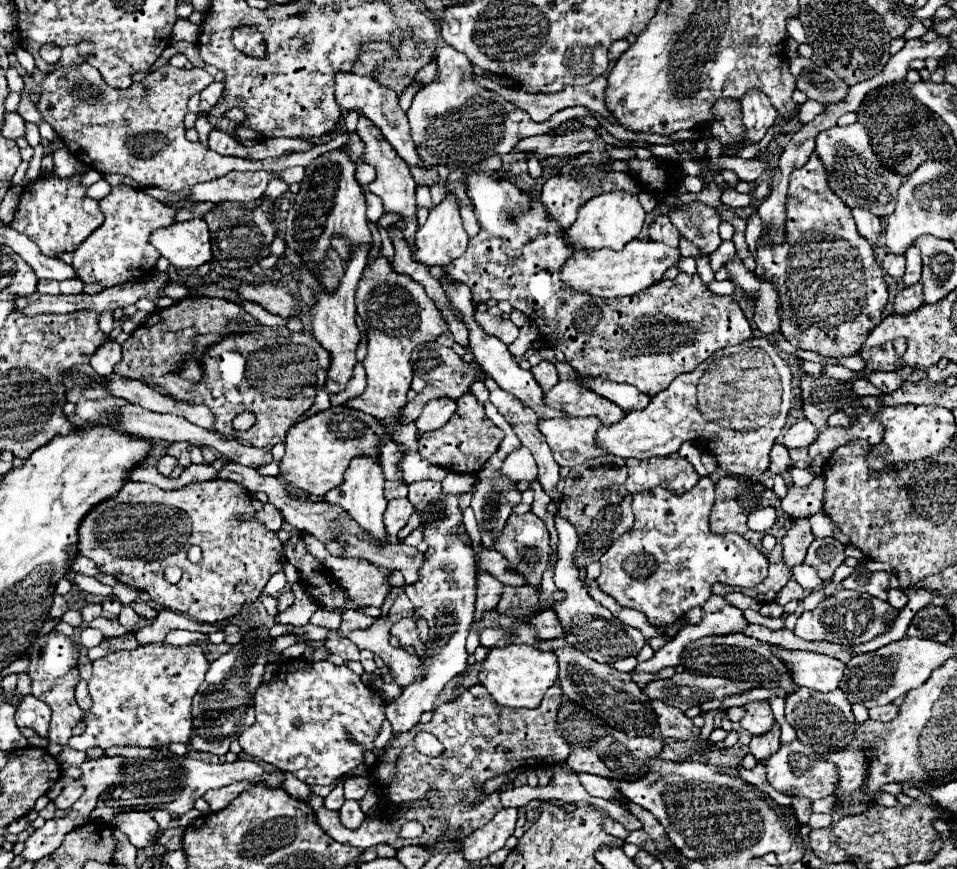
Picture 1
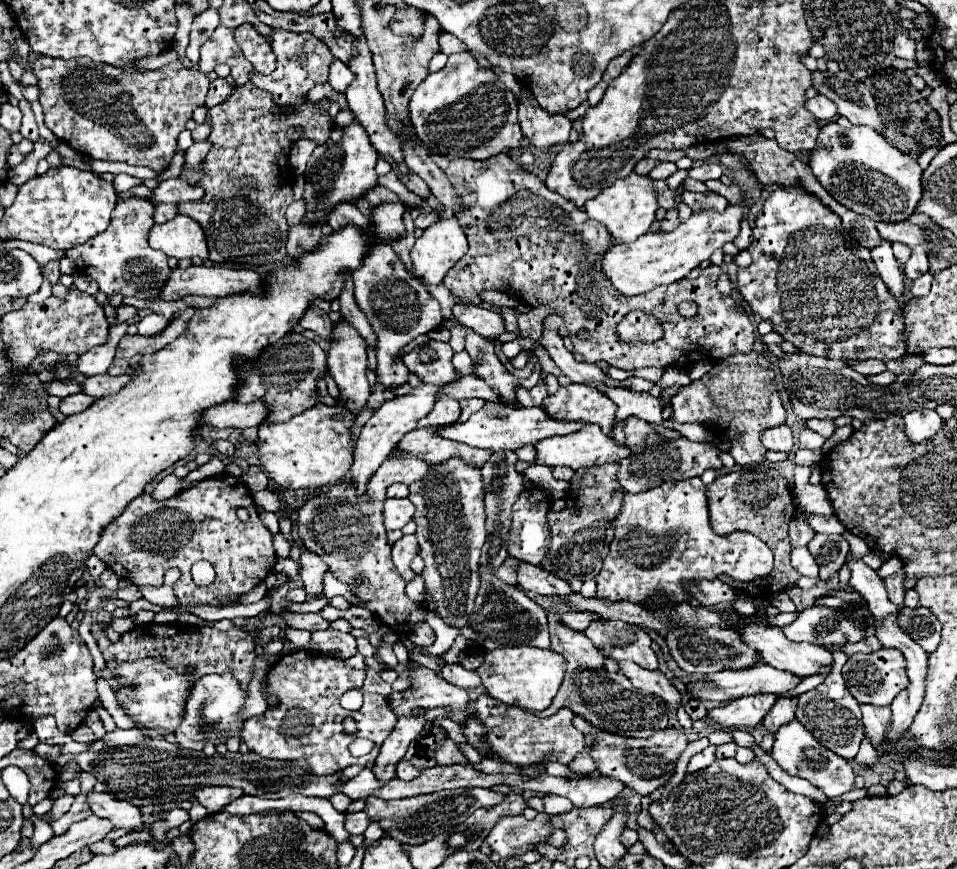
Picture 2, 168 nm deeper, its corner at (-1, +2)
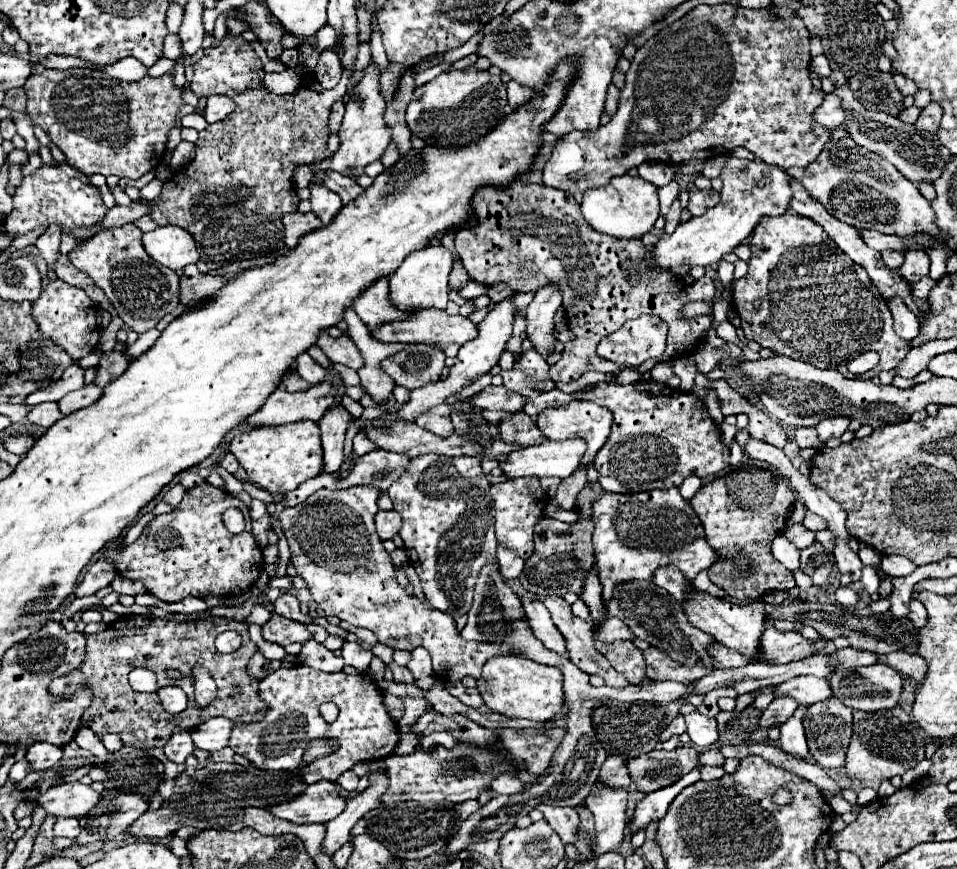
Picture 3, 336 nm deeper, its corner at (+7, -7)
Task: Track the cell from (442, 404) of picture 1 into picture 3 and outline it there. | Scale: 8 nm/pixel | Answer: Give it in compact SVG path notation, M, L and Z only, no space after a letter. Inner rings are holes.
M440 405L440 409L432 409L432 413L424 413L424 417L416 417L414 423L440 437L450 437L454 433L450 421L450 405Z

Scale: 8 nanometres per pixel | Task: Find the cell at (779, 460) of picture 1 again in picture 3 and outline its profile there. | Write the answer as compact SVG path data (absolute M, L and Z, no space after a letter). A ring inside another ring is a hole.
M758 409L756 415L750 415L748 417L748 431L754 439L760 439L760 441L766 441L774 447L784 447L788 437L786 437L786 431L782 429L782 425L778 421L774 421L770 415L766 415L764 411Z

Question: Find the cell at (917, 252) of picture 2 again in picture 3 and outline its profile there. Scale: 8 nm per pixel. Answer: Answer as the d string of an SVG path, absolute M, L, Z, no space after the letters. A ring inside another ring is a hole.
M908 251L904 255L904 263L900 265L898 273L906 279L906 281L920 281L922 277L926 277L930 271L930 259L924 251Z

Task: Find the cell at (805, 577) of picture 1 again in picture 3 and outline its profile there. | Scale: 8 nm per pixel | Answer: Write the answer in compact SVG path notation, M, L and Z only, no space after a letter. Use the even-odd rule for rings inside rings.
M784 533L774 537L774 541L772 541L772 555L782 565L786 565L786 569L790 569L790 571L796 571L800 567L800 561L798 561L800 553L798 553L796 545L792 545L792 541L786 539Z

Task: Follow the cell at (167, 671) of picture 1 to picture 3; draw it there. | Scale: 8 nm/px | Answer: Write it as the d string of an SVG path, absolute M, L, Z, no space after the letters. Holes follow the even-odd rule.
M22 759L22 761L18 761L18 763L14 763L12 765L12 769L10 769L10 775L8 775L8 779L10 781L22 781L26 775L28 775L28 765L26 765L28 761L26 759Z

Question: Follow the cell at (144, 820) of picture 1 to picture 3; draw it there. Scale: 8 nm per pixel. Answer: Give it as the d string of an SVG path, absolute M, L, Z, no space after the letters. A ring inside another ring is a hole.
M60 783L40 795L38 803L54 817L82 817L92 811L100 795L90 787L76 783Z

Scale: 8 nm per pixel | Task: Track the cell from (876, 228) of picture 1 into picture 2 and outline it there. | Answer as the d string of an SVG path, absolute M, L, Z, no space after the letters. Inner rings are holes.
M880 240L880 244L876 248L872 248L872 260L878 266L878 272L882 276L882 280L886 282L886 286L890 288L890 292L898 298L900 306L904 306L906 302L902 300L902 292L904 292L904 284L902 284L902 272L900 266L892 254L892 246L888 240Z

